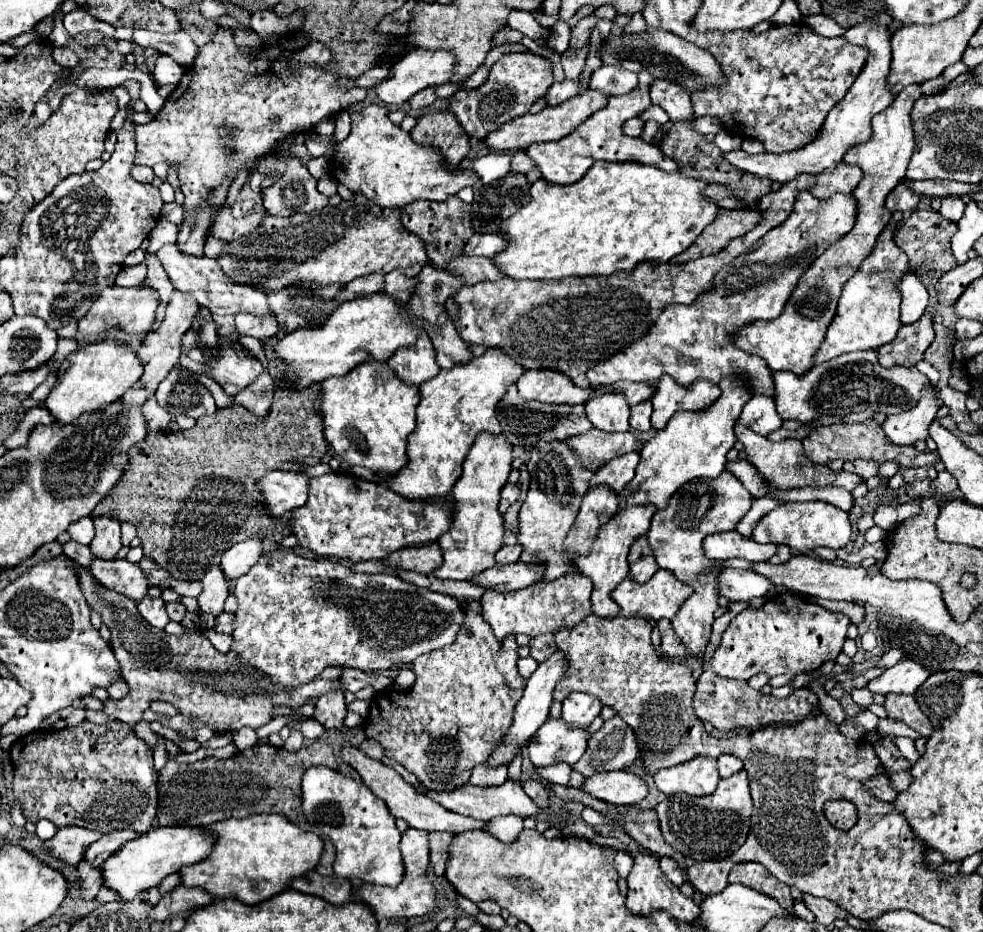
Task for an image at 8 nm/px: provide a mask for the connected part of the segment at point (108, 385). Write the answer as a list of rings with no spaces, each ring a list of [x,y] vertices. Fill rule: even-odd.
[[[115,339],[89,343],[65,357],[57,371],[57,383],[45,399],[45,407],[57,423],[69,423],[83,413],[103,409],[117,401],[141,377],[141,373],[143,365],[129,343],[119,343]]]

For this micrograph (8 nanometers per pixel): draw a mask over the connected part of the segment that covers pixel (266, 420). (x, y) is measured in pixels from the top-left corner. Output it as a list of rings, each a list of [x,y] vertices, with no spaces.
[[[313,383],[305,389],[291,389],[287,385],[277,385],[271,411],[263,419],[255,419],[249,409],[239,409],[239,405],[219,409],[211,417],[197,419],[197,425],[189,431],[159,431],[149,433],[141,449],[133,449],[129,469],[121,477],[121,485],[93,509],[91,517],[105,515],[117,521],[127,521],[137,527],[137,537],[145,555],[163,565],[175,579],[201,579],[209,565],[219,565],[225,549],[251,537],[253,533],[281,541],[279,519],[267,513],[265,503],[255,497],[261,495],[257,487],[259,477],[269,471],[283,467],[281,463],[295,463],[299,457],[323,457],[327,453],[327,441],[323,433],[323,417],[319,411],[321,385]]]

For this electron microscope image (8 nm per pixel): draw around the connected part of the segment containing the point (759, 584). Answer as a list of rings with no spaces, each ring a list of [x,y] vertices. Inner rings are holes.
[[[723,569],[719,577],[719,593],[731,603],[765,597],[771,587],[773,583],[767,577],[745,569]]]

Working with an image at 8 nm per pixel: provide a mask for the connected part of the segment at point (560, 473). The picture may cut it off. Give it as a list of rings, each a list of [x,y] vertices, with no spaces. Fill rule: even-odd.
[[[537,441],[533,445],[533,455],[527,463],[527,469],[531,475],[531,485],[527,499],[523,501],[519,511],[517,543],[523,545],[521,559],[525,563],[539,561],[547,567],[543,581],[549,581],[575,569],[565,559],[565,539],[575,523],[581,497],[585,495],[585,489],[589,489],[589,481],[595,475],[595,471],[581,465],[577,453],[569,449],[563,441]]]

